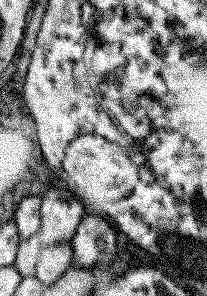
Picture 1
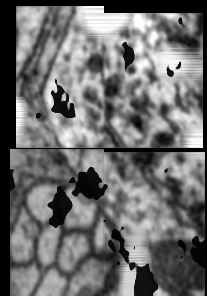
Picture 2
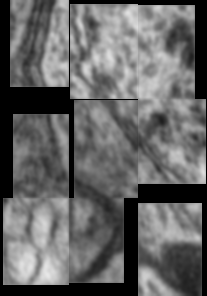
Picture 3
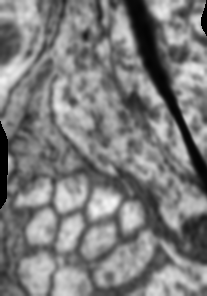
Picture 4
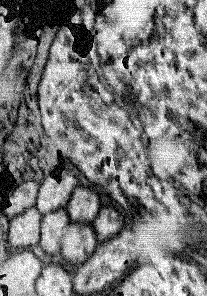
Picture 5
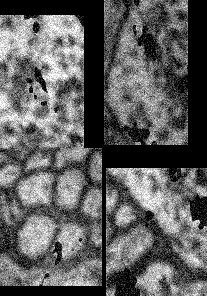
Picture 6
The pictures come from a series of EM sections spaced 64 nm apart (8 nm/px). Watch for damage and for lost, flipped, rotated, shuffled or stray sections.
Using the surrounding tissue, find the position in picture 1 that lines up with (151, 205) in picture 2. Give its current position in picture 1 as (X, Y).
(155, 195)

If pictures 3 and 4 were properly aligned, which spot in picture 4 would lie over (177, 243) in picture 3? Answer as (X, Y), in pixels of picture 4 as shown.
(192, 215)

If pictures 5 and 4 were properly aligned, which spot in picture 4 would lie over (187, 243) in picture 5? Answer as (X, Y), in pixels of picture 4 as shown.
(204, 239)

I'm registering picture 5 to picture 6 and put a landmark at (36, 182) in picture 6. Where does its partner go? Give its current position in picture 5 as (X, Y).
(29, 215)

